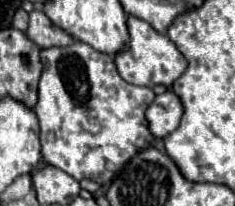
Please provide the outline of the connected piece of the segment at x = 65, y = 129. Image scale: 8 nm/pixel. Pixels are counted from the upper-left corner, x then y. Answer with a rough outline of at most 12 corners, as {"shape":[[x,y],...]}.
{"shape":[[75,40],[41,48],[43,160],[107,184],[155,94]]}

